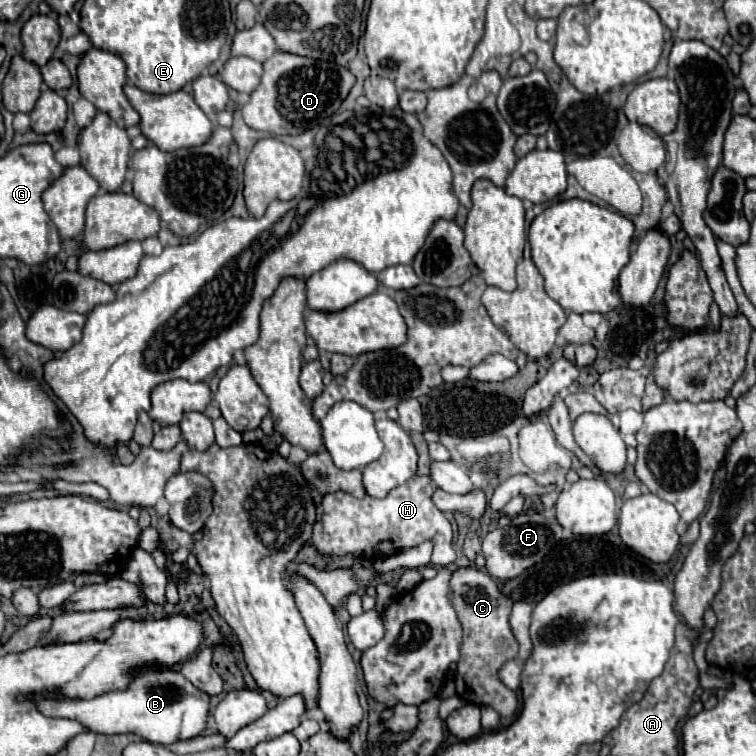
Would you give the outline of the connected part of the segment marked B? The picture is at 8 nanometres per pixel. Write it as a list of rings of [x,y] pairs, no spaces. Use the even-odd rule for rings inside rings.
[[[148,668],[148,670],[142,670],[142,672],[138,672],[136,674],[136,680],[126,688],[126,690],[116,690],[116,692],[106,692],[106,694],[100,694],[100,696],[96,696],[96,698],[92,698],[92,700],[70,700],[70,698],[62,698],[62,700],[46,700],[46,698],[38,698],[36,694],[34,694],[34,698],[36,698],[36,706],[40,708],[40,712],[42,714],[46,714],[46,716],[60,716],[60,718],[70,718],[70,720],[78,720],[78,722],[82,722],[90,732],[98,732],[98,734],[126,734],[126,732],[132,732],[132,734],[138,734],[138,736],[142,736],[142,738],[146,738],[148,742],[156,742],[156,744],[164,744],[164,746],[170,746],[170,744],[174,744],[174,742],[180,742],[180,740],[190,740],[190,738],[196,738],[196,736],[200,736],[200,734],[204,734],[204,730],[208,728],[208,720],[210,720],[210,694],[206,694],[206,692],[202,692],[202,690],[198,690],[196,686],[192,686],[192,682],[190,680],[186,680],[178,670],[162,670],[162,672],[158,672],[158,670],[154,670],[154,668]]]

